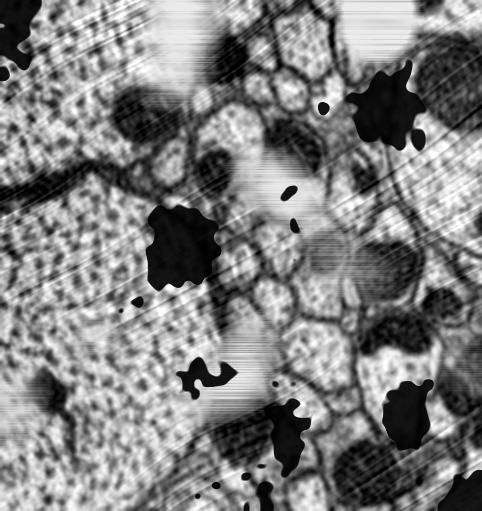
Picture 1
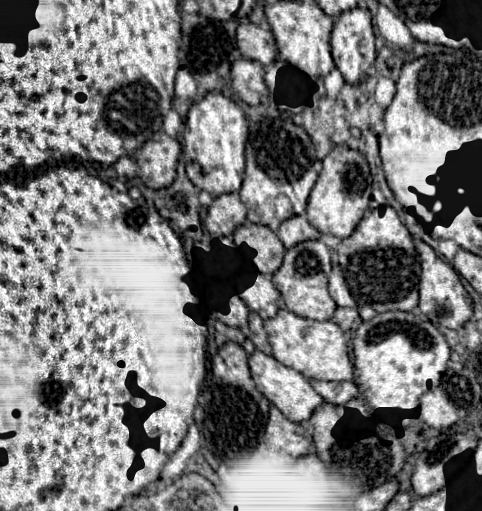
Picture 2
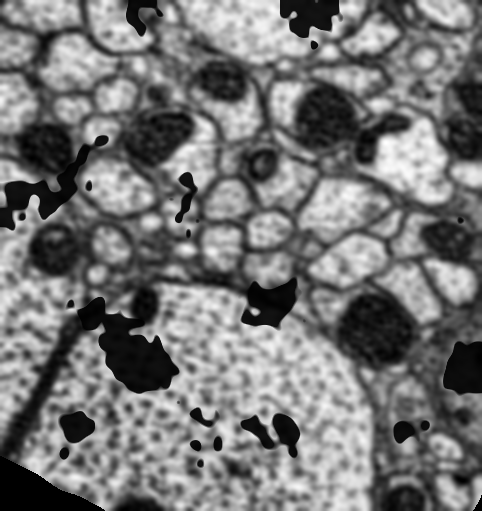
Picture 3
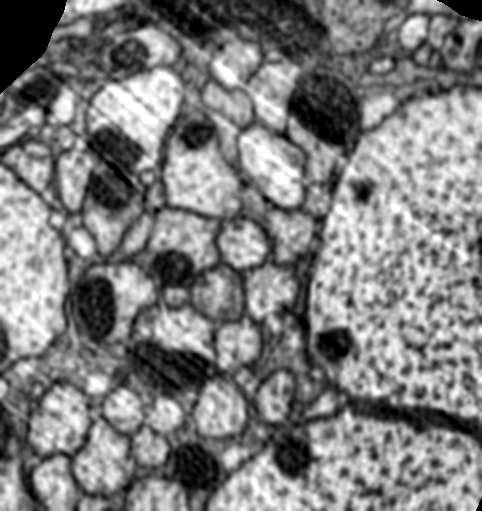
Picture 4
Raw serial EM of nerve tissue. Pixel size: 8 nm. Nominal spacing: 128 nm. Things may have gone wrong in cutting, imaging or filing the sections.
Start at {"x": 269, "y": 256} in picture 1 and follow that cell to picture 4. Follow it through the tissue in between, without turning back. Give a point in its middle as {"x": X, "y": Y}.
{"x": 218, "y": 292}

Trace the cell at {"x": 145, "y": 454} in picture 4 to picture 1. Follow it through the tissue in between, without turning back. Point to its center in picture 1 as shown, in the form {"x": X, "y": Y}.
{"x": 262, "y": 53}

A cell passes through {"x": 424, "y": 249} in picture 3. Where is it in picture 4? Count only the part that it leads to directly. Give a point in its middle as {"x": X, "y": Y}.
{"x": 234, "y": 104}

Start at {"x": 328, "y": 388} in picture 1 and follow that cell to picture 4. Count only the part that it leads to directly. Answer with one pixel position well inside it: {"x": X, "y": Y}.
{"x": 196, "y": 179}

